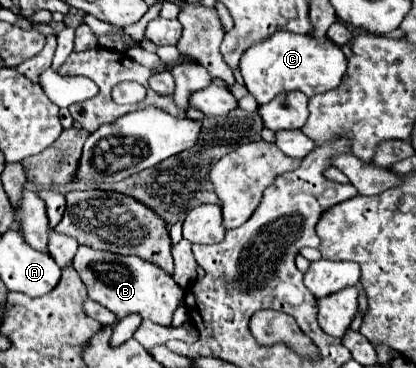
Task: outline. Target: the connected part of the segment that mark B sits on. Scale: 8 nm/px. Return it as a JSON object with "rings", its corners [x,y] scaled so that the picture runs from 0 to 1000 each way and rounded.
{"rings":[[[192,666],[178,698],[178,731],[202,764],[212,807],[274,845],[284,867],[313,851],[337,851],[346,867],[361,867],[385,883],[409,883],[413,851],[438,829],[447,802],[447,791],[438,791],[418,769],[413,747],[332,698],[298,698],[264,682],[231,682],[207,666]]]}

